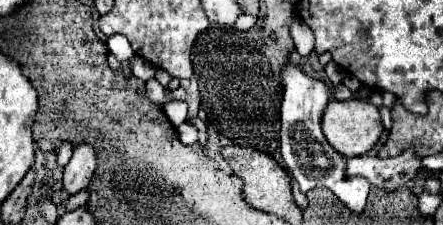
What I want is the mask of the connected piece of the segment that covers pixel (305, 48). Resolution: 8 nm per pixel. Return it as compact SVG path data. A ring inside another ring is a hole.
M295 19L295 23L291 25L291 37L295 41L295 51L301 57L305 57L313 51L313 33L301 19Z

